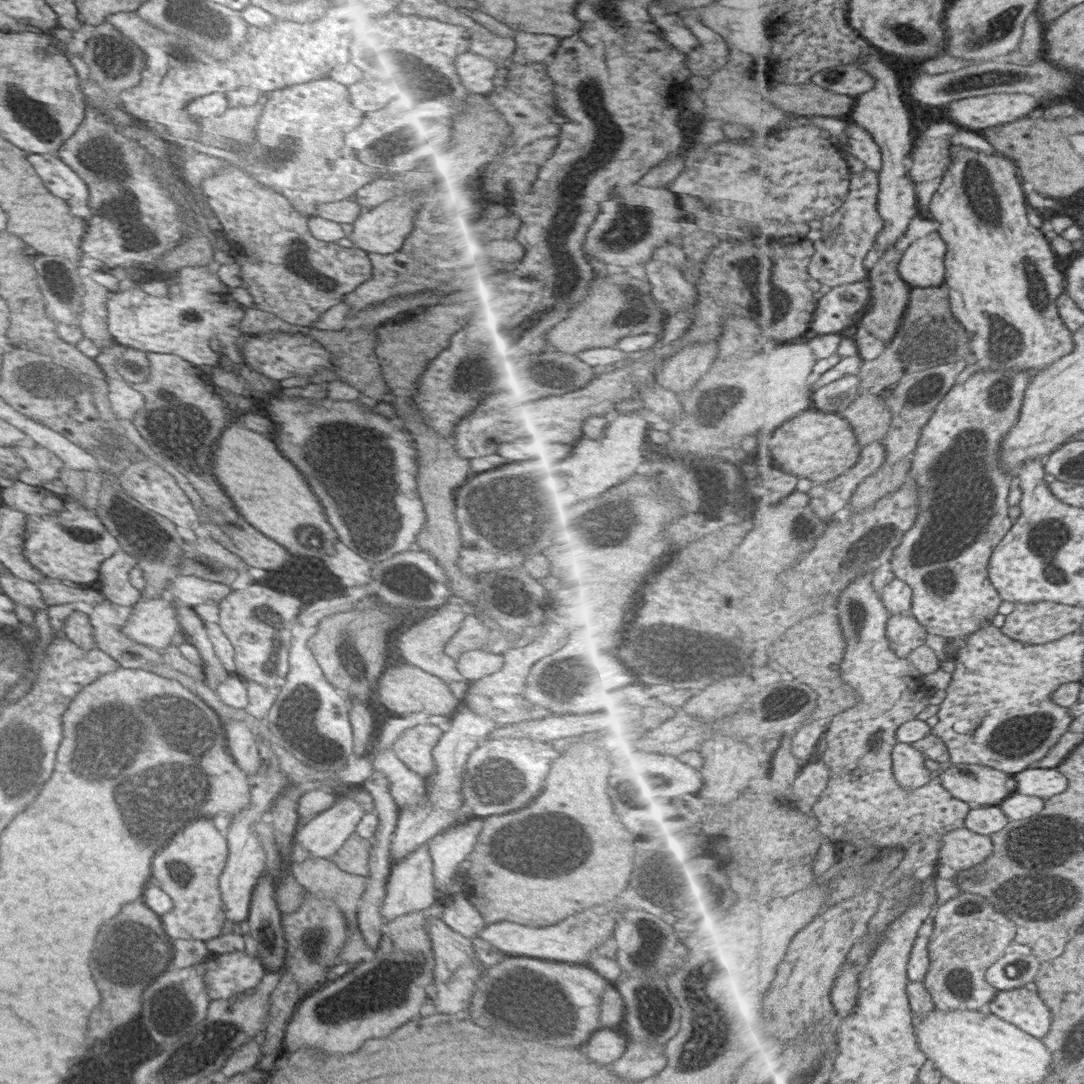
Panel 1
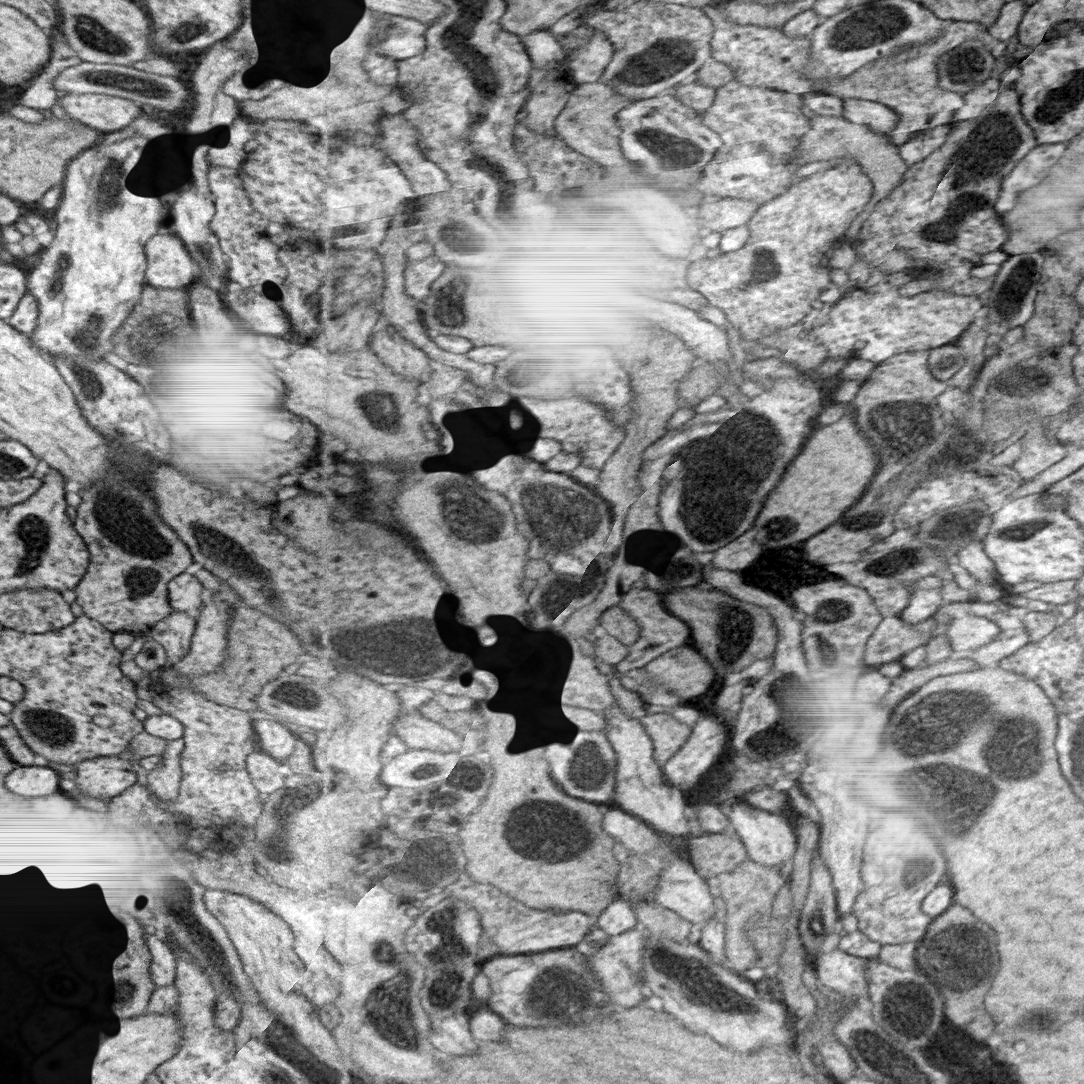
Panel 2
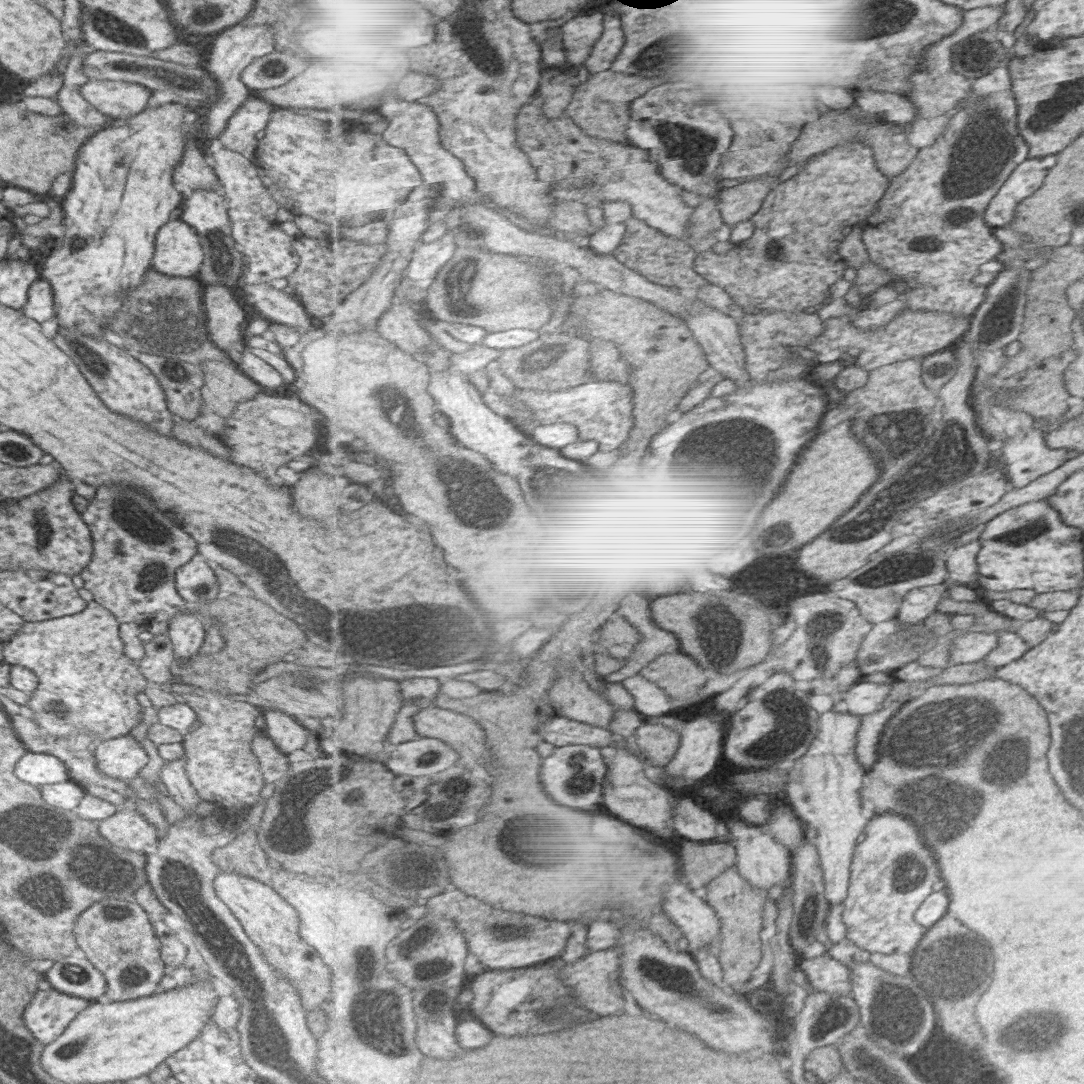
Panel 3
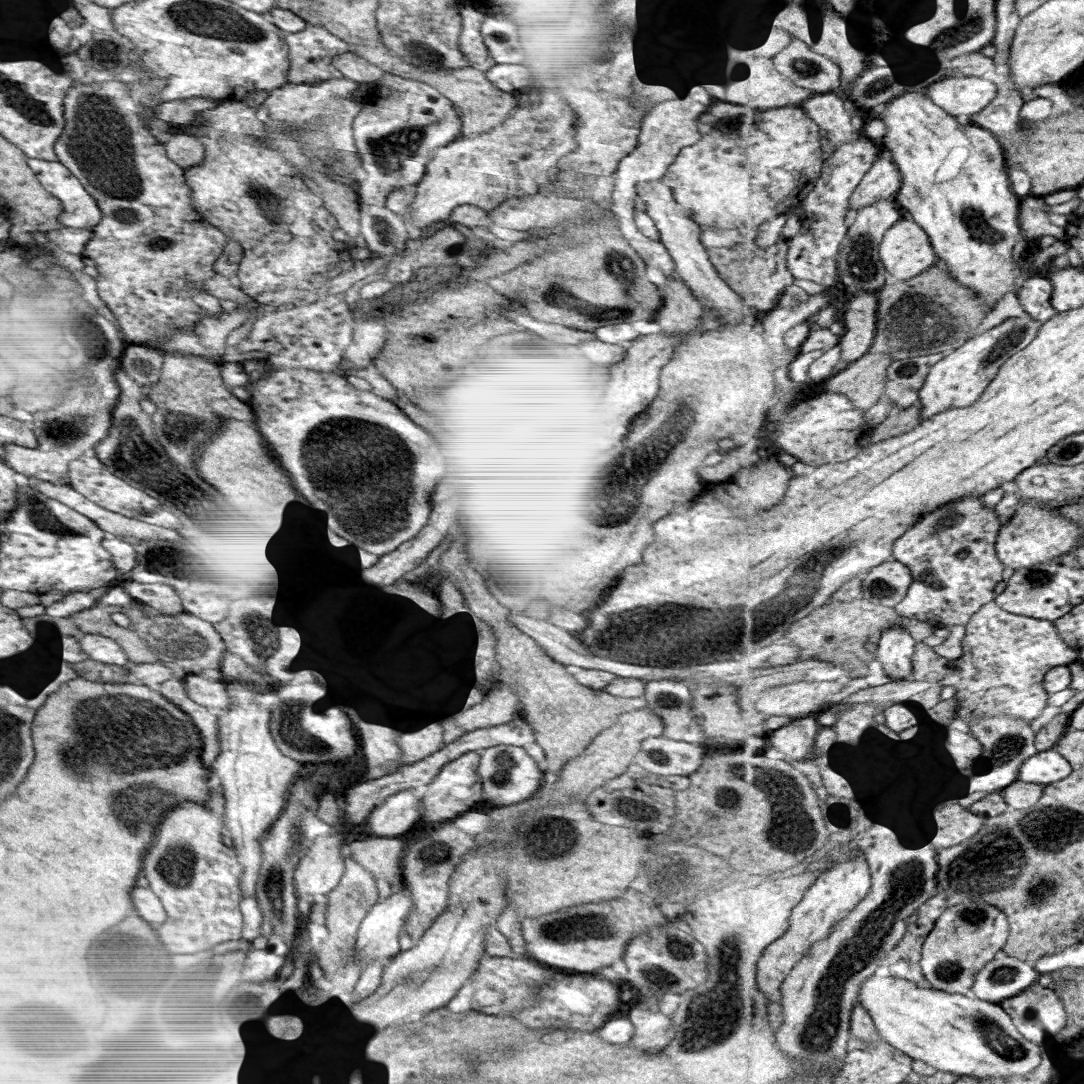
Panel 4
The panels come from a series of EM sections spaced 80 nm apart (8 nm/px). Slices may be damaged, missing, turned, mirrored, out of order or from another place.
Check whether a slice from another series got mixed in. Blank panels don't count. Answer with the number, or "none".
none

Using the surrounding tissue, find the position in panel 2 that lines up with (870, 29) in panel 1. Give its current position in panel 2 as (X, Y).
(215, 32)

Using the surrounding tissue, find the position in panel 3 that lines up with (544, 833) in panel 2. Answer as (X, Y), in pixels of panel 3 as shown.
(535, 844)

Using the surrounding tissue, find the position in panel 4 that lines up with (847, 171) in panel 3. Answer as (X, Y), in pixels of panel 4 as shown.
(236, 171)

